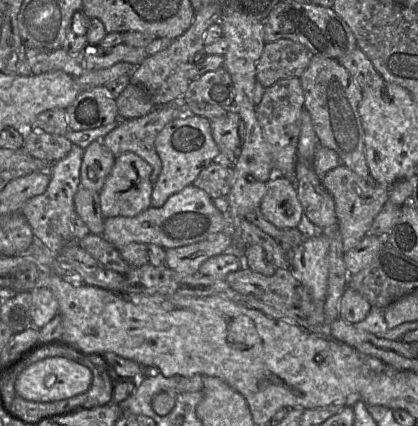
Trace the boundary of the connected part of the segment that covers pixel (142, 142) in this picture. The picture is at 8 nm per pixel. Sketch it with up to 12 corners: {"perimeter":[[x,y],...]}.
{"perimeter":[[178,102],[119,120],[103,138],[114,157],[132,152],[162,169],[155,139],[181,115]]}

